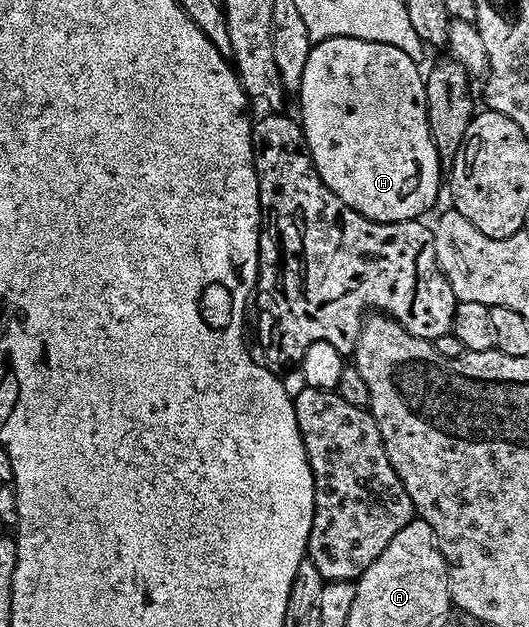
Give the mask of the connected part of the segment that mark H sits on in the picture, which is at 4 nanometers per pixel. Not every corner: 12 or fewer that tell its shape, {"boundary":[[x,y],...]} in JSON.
{"boundary":[[311,44],[296,94],[320,179],[413,221],[444,170],[400,47]]}

